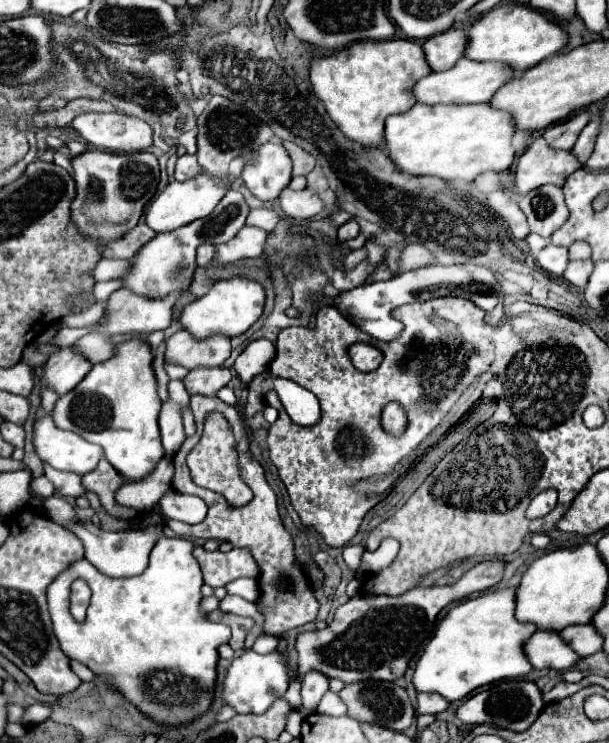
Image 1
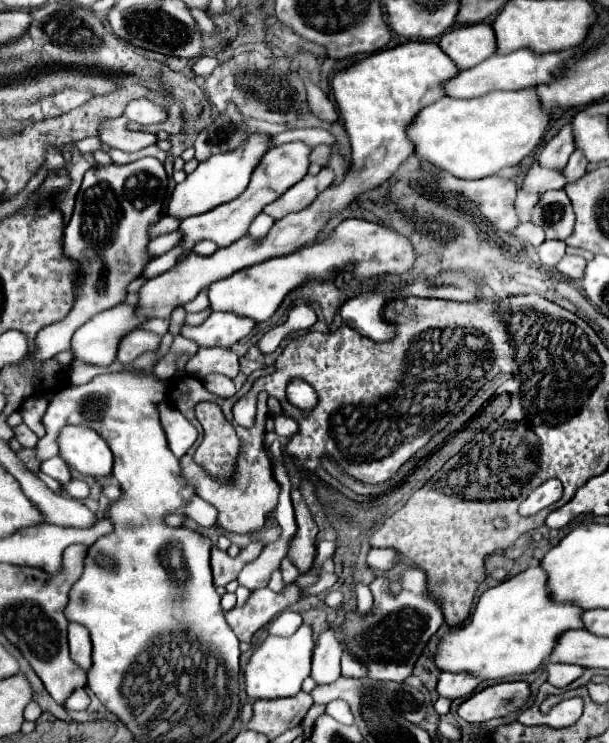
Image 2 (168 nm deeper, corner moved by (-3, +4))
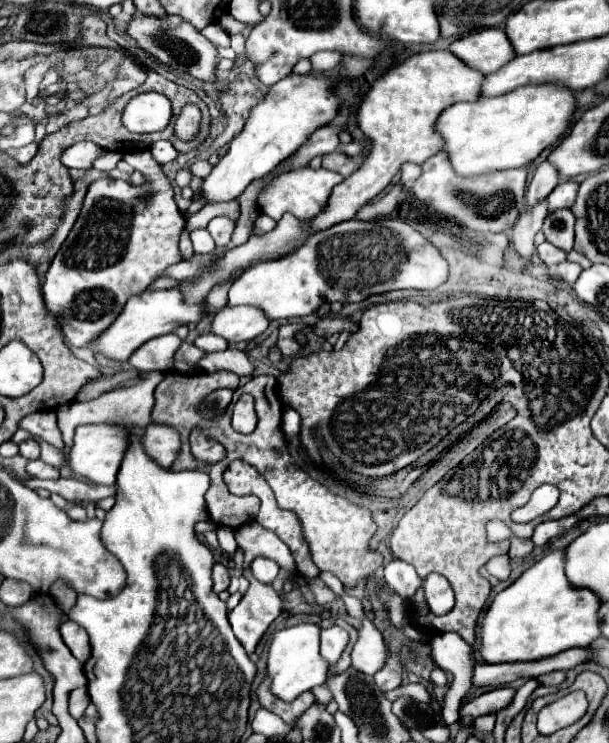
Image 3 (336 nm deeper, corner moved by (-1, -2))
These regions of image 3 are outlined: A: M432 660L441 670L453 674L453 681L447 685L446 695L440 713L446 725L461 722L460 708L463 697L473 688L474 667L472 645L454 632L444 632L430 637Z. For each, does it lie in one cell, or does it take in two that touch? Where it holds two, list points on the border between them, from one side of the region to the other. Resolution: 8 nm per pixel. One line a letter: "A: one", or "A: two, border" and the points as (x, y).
A: one

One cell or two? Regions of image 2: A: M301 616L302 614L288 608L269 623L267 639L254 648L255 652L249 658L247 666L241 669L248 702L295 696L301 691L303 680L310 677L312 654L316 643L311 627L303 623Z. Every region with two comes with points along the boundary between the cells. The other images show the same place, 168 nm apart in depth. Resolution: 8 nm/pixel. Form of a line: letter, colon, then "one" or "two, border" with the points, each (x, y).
A: two, border (304, 623), (288, 636), (269, 635)

